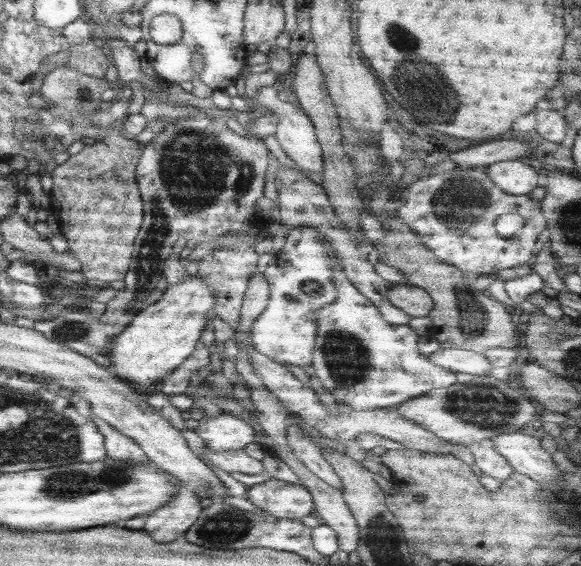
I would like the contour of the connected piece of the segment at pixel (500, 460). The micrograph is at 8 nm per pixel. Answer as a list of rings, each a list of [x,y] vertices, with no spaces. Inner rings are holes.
[[[490,439],[473,443],[468,448],[474,454],[474,461],[480,473],[504,482],[514,472],[506,459],[494,449]]]

